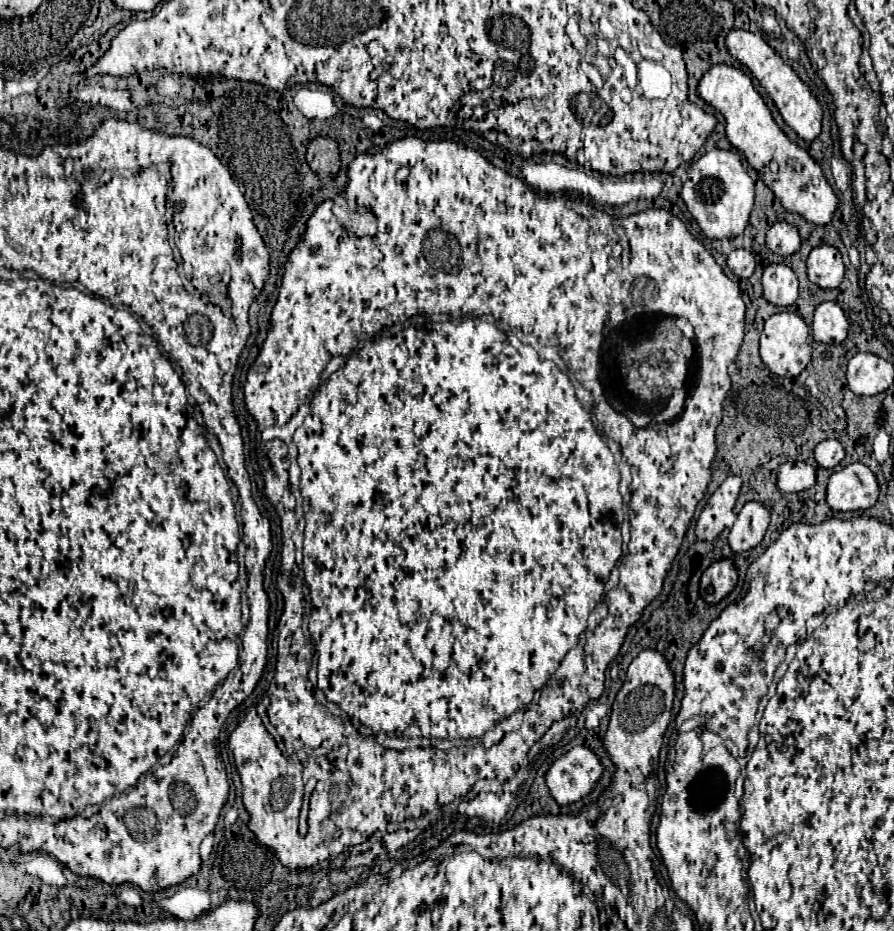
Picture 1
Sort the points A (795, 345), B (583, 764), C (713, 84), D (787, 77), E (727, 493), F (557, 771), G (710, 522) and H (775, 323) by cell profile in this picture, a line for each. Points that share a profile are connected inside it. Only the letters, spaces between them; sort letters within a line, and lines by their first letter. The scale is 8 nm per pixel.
A H
B F
C
D
E G

